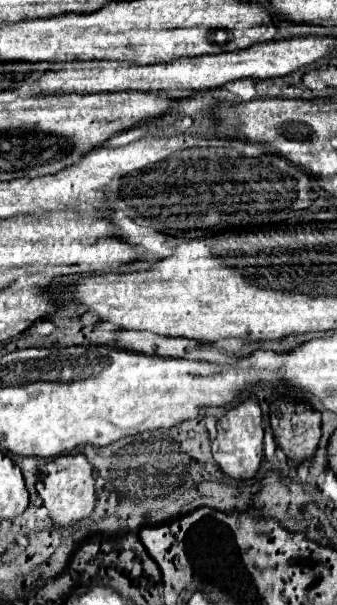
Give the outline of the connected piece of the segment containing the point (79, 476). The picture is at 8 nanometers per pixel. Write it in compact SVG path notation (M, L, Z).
M67 454L59 456L45 466L39 468L37 478L37 494L43 498L53 522L57 526L69 526L85 516L89 516L95 508L95 488L93 488L93 466L87 462L85 454Z

